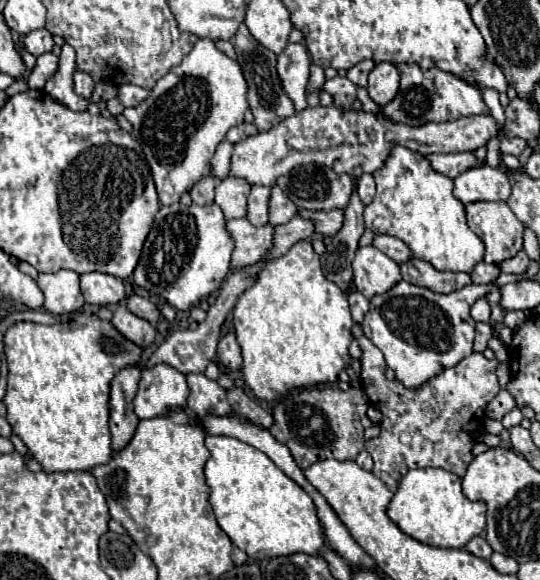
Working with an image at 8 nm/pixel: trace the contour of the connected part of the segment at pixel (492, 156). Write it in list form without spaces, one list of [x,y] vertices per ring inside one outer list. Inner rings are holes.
[[[500,134],[493,137],[489,143],[487,143],[487,163],[493,165],[493,167],[499,167],[499,145]]]

